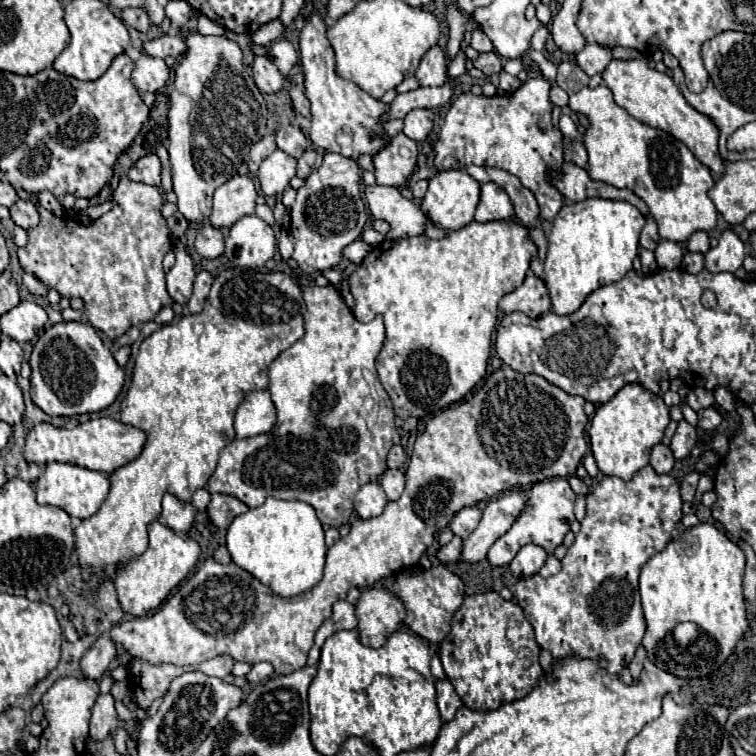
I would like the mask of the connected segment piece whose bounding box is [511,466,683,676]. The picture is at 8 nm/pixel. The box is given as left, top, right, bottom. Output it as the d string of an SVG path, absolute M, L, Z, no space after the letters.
M651 466L641 468L631 480L621 480L615 476L605 476L587 494L587 514L581 522L581 530L575 536L573 546L561 560L561 572L551 578L541 578L539 574L519 578L511 592L519 600L527 620L531 622L537 644L549 650L553 658L589 658L603 660L605 672L621 676L623 668L633 660L635 650L645 634L645 618L639 600L639 572L641 566L657 552L661 552L673 538L673 530L681 520L681 496L679 484L673 476L659 476Z

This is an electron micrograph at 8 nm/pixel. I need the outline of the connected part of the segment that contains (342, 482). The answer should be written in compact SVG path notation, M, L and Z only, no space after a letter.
M309 286L303 290L303 298L305 298L305 306L307 306L307 312L303 314L303 320L305 320L305 336L301 340L297 340L289 350L281 352L269 366L269 392L271 392L271 400L277 408L277 424L273 428L273 432L267 432L267 434L259 434L259 436L253 436L253 438L245 438L245 440L239 440L235 438L231 444L227 444L223 450L221 450L221 456L219 456L219 462L217 462L217 468L213 472L213 476L209 478L209 484L207 484L207 490L211 494L215 492L221 492L221 494L229 494L229 496L235 496L239 498L241 502L245 502L249 508L255 508L255 506L261 506L265 502L265 498L273 496L273 498L279 498L279 500L301 500L301 502L307 502L311 504L315 510L317 510L317 516L321 520L321 524L325 526L341 526L341 524L347 524L353 516L353 498L357 494L357 490L361 488L363 482L377 482L383 472L387 470L387 464L385 464L385 456L389 452L389 448L399 442L399 434L397 434L397 428L393 424L395 420L395 412L393 412L393 406L391 406L391 400L387 396L387 392L383 390L381 382L379 382L379 376L377 376L377 370L375 370L375 360L381 352L381 344L385 340L385 328L383 328L383 320L381 316L377 316L375 320L363 324L359 322L351 310L345 306L343 298L339 296L339 292L333 288L333 286L325 286L325 288L319 288L319 286Z

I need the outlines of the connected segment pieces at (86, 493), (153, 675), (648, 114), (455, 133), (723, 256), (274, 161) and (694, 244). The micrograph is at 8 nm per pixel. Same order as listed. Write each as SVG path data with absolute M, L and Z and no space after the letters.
M61 462L47 464L35 482L35 494L39 504L57 506L65 510L71 518L81 518L81 520L97 514L97 510L107 498L107 492L109 492L109 478L105 474L73 464L61 464Z
M137 658L129 662L129 688L141 710L149 710L177 676L181 676L181 668L173 664L149 664Z
M645 58L613 60L603 70L603 82L613 92L615 102L621 108L625 108L633 118L641 120L647 126L661 128L661 130L673 134L697 156L697 160L701 164L705 164L711 170L711 174L715 178L719 178L725 172L725 162L717 150L717 140L719 140L717 124L713 124L713 120L709 120L709 116L705 116L705 114L697 112L693 106L689 106L687 100L683 98L683 94L679 92L679 88L675 86L675 82L667 74L649 68Z
M529 78L517 92L485 98L462 92L445 116L439 140L435 144L435 166L437 168L464 169L467 164L501 168L521 180L539 202L541 220L553 222L563 206L563 196L553 188L553 176L563 164L563 134L551 124L551 84L541 78Z
M731 230L723 232L719 244L705 254L705 270L717 272L735 272L745 258L745 246L739 236Z
M275 150L269 154L259 168L259 184L261 192L265 196L277 196L283 194L283 190L289 186L289 180L295 176L295 158L287 156L281 150Z
M703 230L695 232L689 238L689 242L687 242L687 250L689 252L701 252L701 254L705 254L709 250L709 236L707 236L707 232L703 232Z

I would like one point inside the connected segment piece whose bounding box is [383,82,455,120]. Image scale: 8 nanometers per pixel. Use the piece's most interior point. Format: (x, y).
(422, 97)

